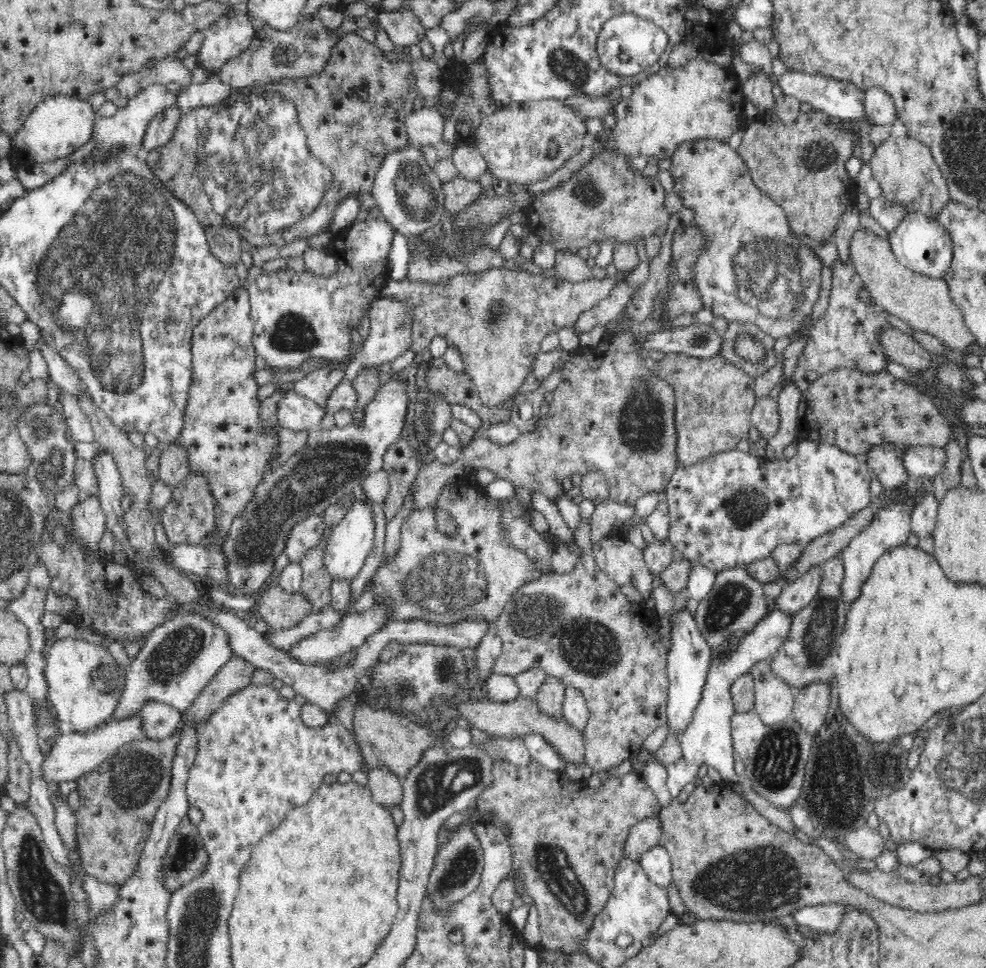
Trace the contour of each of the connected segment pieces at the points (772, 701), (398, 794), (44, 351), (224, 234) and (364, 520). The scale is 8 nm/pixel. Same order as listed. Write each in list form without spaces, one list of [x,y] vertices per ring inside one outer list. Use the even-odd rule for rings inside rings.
[[[768,656],[768,658],[760,660],[760,662],[756,662],[749,670],[754,685],[755,704],[753,710],[760,715],[764,724],[784,723],[787,719],[791,718],[795,698],[795,688],[783,678],[776,676],[771,667],[772,661],[773,656]]]
[[[368,766],[368,783],[372,799],[390,810],[401,805],[403,800],[403,781],[387,766]]]
[[[38,340],[36,347],[41,351],[42,357],[48,366],[50,378],[58,387],[62,387],[64,391],[68,391],[74,396],[80,395],[81,390],[79,389],[82,382],[79,380],[79,375],[60,357],[60,352],[53,347],[46,346],[44,340]]]
[[[226,226],[214,228],[214,234],[208,234],[208,248],[210,252],[224,265],[235,266],[242,256],[240,249],[241,236],[235,229]]]
[[[361,491],[356,493],[354,503],[350,507],[345,507],[346,512],[344,518],[333,526],[332,533],[324,544],[324,564],[327,571],[333,578],[340,580],[352,580],[360,568],[364,566],[364,560],[373,549],[375,541],[375,518],[373,515],[373,506]]]

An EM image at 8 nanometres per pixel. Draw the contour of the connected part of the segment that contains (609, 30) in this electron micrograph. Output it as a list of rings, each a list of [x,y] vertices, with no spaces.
[[[620,13],[609,18],[597,36],[597,51],[601,63],[614,75],[634,76],[662,57],[669,41],[667,32],[656,23],[634,13]]]

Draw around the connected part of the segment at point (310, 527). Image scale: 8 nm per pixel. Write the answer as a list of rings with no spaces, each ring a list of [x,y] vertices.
[[[308,514],[290,528],[284,544],[284,552],[290,562],[299,563],[308,549],[321,543],[325,529],[323,522],[322,514]]]

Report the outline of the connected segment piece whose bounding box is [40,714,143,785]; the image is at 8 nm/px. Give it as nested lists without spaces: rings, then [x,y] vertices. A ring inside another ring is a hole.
[[[134,715],[123,721],[112,721],[111,723],[102,724],[84,733],[62,733],[54,740],[51,750],[46,754],[42,766],[40,766],[40,777],[42,781],[50,783],[60,783],[76,781],[79,776],[96,768],[102,760],[106,760],[110,754],[113,754],[119,747],[126,742],[143,738],[142,721],[140,715]]]

